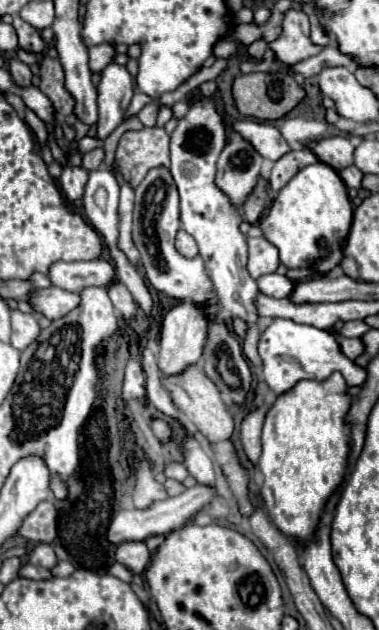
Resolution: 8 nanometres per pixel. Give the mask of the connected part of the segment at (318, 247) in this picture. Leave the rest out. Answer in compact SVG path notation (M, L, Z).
M311 164L299 170L277 194L269 214L261 220L263 236L277 246L285 268L313 268L319 276L331 272L343 260L343 244L351 228L353 208L339 174L327 164Z

